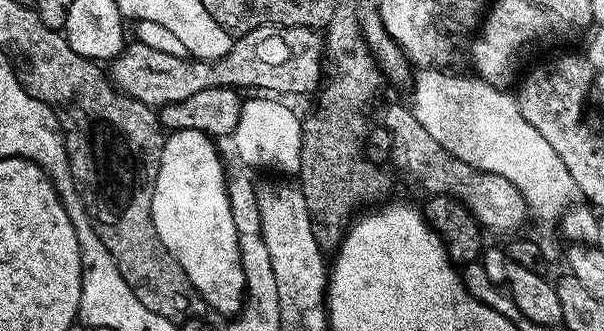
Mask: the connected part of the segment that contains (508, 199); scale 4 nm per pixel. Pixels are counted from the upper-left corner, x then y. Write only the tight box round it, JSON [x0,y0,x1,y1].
[381,104,527,235]

